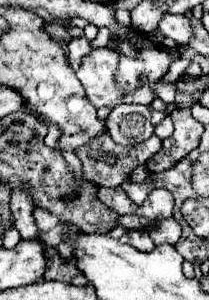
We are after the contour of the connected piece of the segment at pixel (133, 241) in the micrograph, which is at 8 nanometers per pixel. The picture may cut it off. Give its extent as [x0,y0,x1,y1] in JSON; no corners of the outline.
[126,230,155,252]

